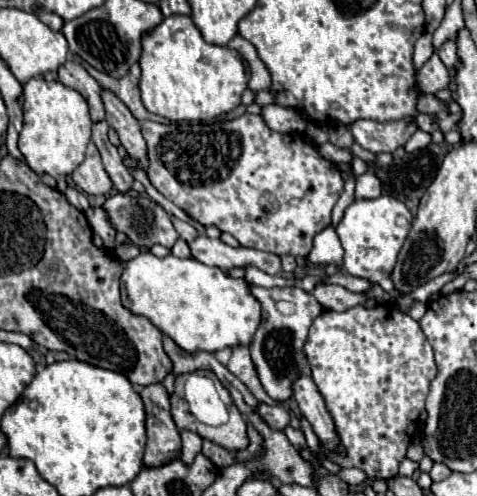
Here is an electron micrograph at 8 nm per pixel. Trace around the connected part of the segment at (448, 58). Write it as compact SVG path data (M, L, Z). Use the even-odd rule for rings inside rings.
M445 41L445 43L439 47L439 59L443 61L443 65L445 65L447 69L453 69L453 67L459 63L455 41Z

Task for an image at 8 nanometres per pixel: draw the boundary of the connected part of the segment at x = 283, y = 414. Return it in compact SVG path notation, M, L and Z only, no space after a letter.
M259 403L257 405L257 413L271 429L283 431L289 425L289 411L283 409L283 407L271 407L271 405Z

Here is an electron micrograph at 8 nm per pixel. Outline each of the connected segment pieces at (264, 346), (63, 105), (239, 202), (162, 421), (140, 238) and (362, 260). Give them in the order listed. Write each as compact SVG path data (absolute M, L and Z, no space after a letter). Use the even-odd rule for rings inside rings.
M249 285L249 291L261 303L261 325L259 325L257 333L253 335L253 343L249 345L251 359L257 367L257 373L259 373L259 379L263 383L265 391L273 399L285 401L291 397L291 383L297 379L297 375L305 375L305 373L309 375L309 365L305 363L303 345L307 341L307 331L309 331L313 319L321 313L321 305L317 303L317 299L311 293L307 293L299 287L265 289L265 287L257 287L257 285ZM279 301L293 303L293 313L283 315L277 309Z
M33 77L23 85L23 131L19 135L19 151L25 163L37 175L69 175L85 159L87 143L91 141L91 117L89 105L71 87L59 81L45 81L43 77Z
M241 115L231 121L213 123L157 123L141 125L149 151L149 179L155 189L189 213L195 221L231 233L243 247L269 251L279 257L307 257L313 237L331 225L331 211L343 191L337 165L323 159L315 145L301 133L277 133L265 125L261 115Z
M161 383L143 387L139 393L147 411L145 467L161 467L181 455L181 437L169 411L169 395Z
M117 193L113 197L107 197L101 207L105 209L109 223L117 231L125 233L131 239L131 243L135 243L137 247L147 247L149 249L151 245L159 243L159 245L165 245L167 249L173 249L173 245L177 241L177 231L173 227L165 227L165 221L171 221L171 219L165 213L165 209L161 205L157 205L153 199L137 195L137 193L135 195Z
M381 195L377 199L353 201L347 207L341 223L337 225L337 235L345 249L345 261L343 261L345 271L353 277L361 277L361 279L379 283L393 297L399 297L399 293L393 289L389 273L391 273L391 269L397 261L397 255L399 255L399 249L403 247L405 237L411 229L411 221L413 221L413 215L395 197Z

